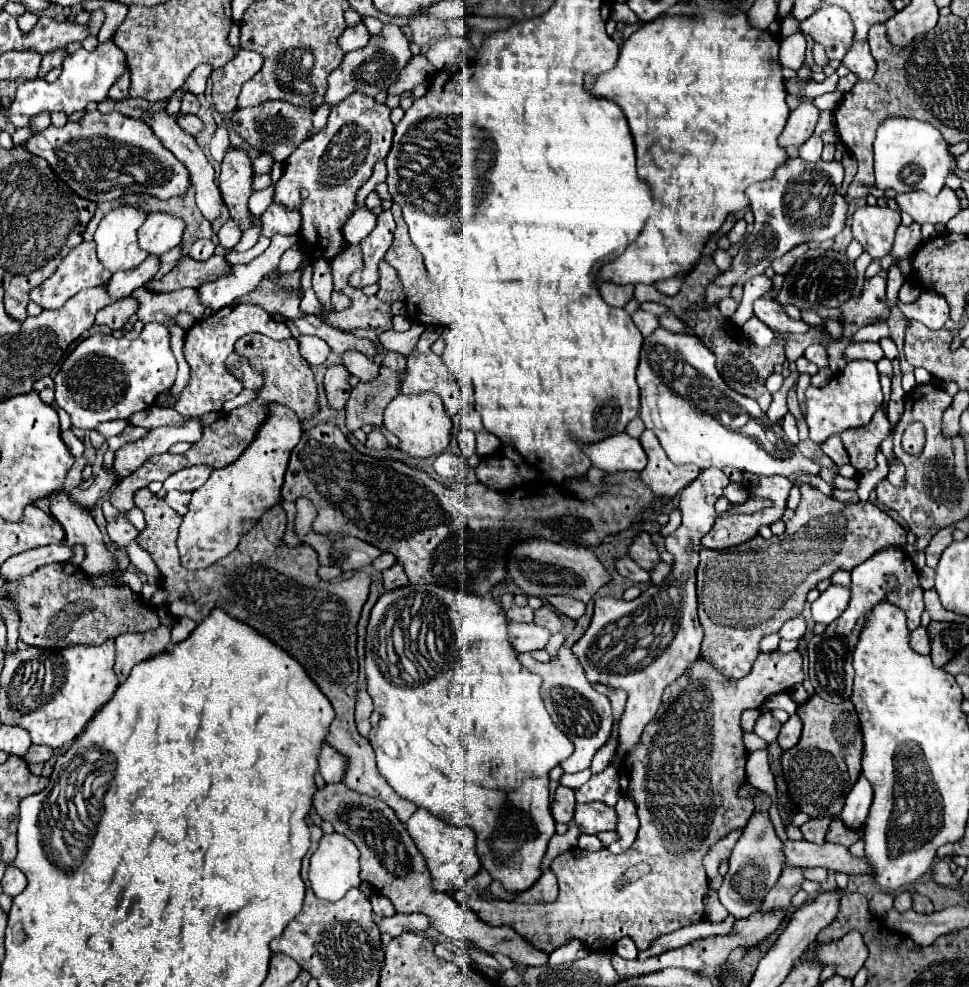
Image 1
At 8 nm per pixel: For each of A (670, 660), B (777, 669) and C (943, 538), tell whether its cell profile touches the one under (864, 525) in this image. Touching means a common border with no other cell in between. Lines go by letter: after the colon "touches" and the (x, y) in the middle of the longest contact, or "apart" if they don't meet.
A: touches (697, 603)
B: touches (723, 675)
C: apart

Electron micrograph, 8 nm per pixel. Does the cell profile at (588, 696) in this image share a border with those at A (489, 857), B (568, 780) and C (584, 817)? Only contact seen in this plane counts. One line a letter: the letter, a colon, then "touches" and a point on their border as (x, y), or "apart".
A: touches (547, 709)
B: touches (576, 771)
C: apart

